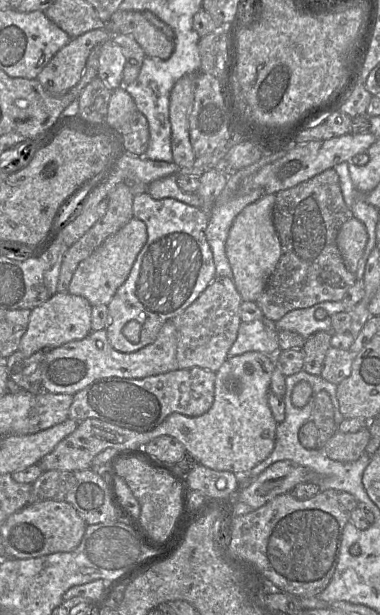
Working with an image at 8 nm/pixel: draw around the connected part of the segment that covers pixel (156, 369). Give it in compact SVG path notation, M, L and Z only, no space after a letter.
M171 320L162 324L156 340L142 349L122 353L115 350L105 329L91 331L85 338L51 349L42 363L43 391L74 395L97 380L106 378L142 379L178 370L177 331Z

